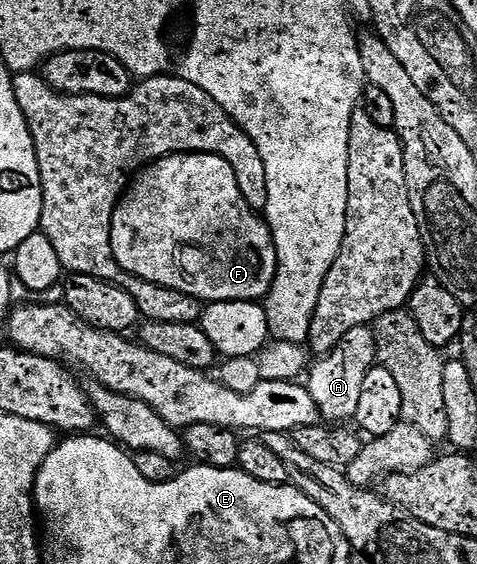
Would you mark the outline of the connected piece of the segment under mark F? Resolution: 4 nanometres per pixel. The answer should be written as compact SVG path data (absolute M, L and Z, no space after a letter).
M167 155L163 159L158 159L156 163L151 163L146 169L140 170L134 182L124 191L121 202L115 206L111 222L111 244L113 245L113 257L117 257L117 265L121 265L121 269L133 273L138 279L192 295L207 303L220 303L221 301L254 303L266 300L275 281L275 275L279 272L275 234L271 232L266 218L260 212L254 211L249 201L245 201L245 197L241 197L241 189L237 185L237 173L233 173L233 165L229 165L229 161L216 155Z

